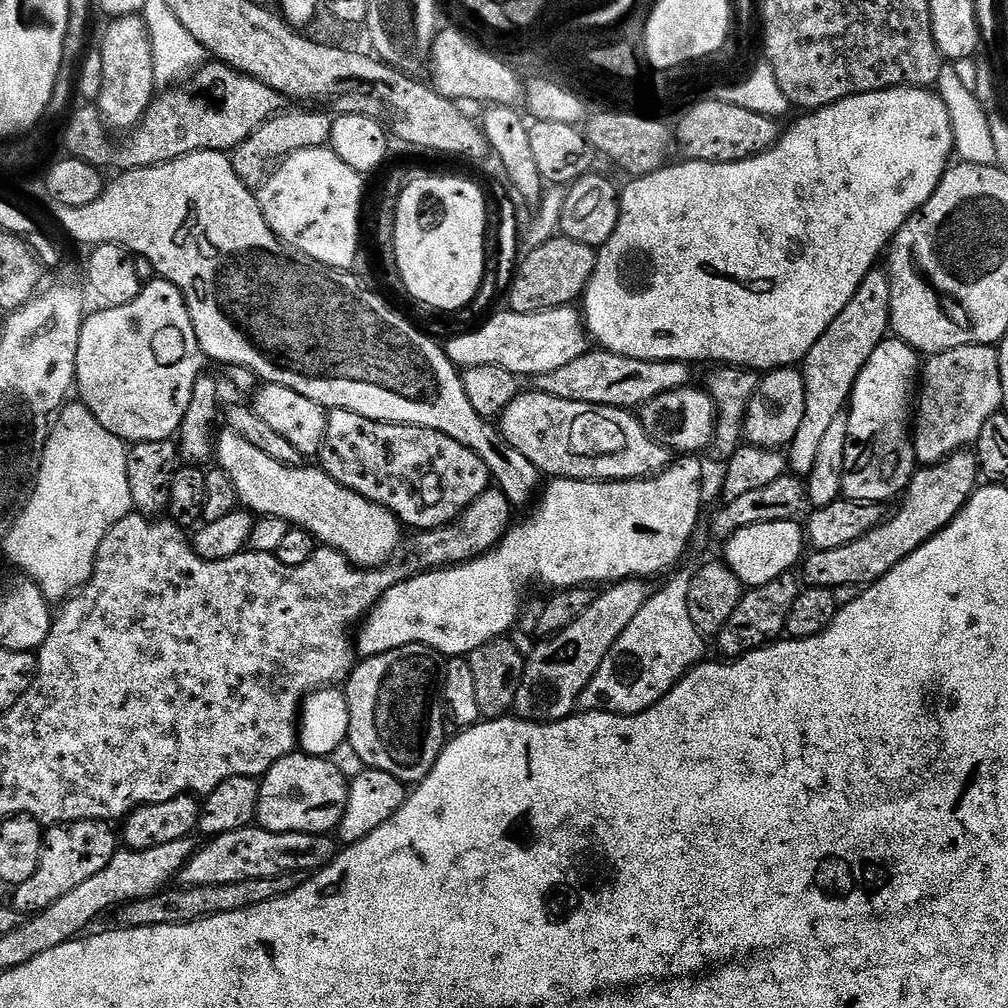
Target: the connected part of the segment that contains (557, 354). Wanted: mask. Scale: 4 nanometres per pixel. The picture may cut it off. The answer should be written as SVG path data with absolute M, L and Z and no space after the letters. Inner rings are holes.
M569 306L529 316L501 310L493 320L486 321L477 332L464 332L446 344L448 357L460 370L479 364L489 364L502 366L522 378L540 376L551 368L565 364L570 358L569 354L579 353L585 347L586 324L581 313L576 313L576 310L575 307Z

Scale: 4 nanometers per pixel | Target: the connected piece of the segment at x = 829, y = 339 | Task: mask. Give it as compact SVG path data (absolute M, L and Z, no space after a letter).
M873 270L866 274L866 278L858 286L858 290L850 298L850 302L846 302L842 314L838 314L838 318L834 318L834 322L830 322L830 326L822 334L822 338L818 338L818 342L814 342L812 349L804 355L802 375L806 386L806 414L802 414L802 418L808 418L812 414L810 422L814 422L814 418L818 414L828 414L826 428L830 428L834 418L838 418L847 409L852 398L852 387L856 385L856 379L862 366L866 366L866 362L870 362L870 354L874 354L874 350L878 350L878 346L889 335L892 319L892 283L889 273L880 271Z

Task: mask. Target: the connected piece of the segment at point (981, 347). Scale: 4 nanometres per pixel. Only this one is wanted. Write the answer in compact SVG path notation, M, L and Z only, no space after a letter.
M963 344L945 352L927 357L922 368L922 383L918 388L918 407L914 412L914 443L916 459L921 465L931 466L941 463L956 452L975 445L982 434L986 422L1001 411L1000 403L1005 403L1000 377L1000 354L990 344Z

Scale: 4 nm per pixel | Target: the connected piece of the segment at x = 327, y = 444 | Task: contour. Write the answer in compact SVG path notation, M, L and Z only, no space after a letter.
M341 408L328 412L326 438L320 447L318 460L334 482L362 494L362 498L378 506L389 508L400 519L401 525L408 527L409 524L419 530L442 528L452 523L490 487L488 467L482 458L466 446L454 442L454 438L433 428L418 428L414 424L384 424L381 420L362 418L362 414Z

